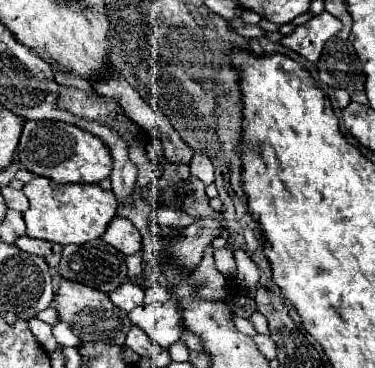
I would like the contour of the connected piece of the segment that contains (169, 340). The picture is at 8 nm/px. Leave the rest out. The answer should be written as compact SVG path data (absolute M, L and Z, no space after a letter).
M175 301L139 305L129 313L129 319L135 327L143 329L153 343L163 349L167 349L181 337L181 315Z

